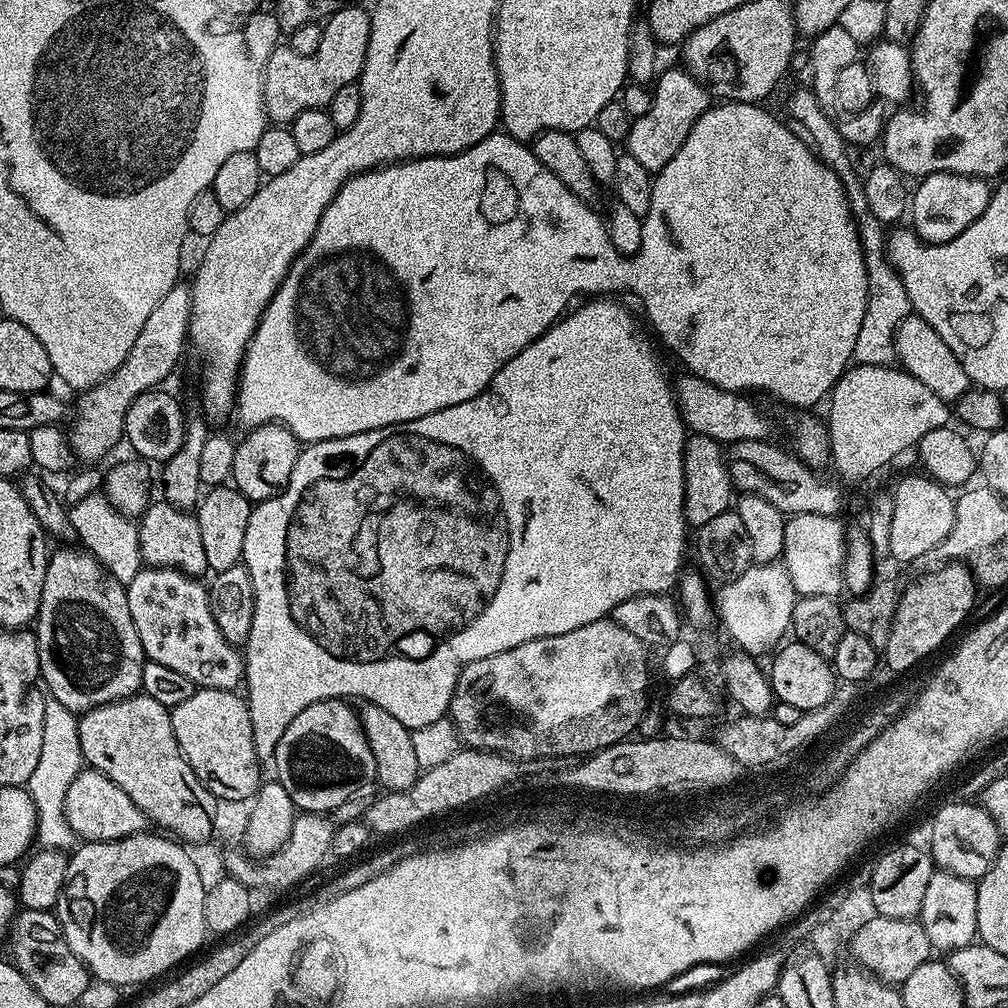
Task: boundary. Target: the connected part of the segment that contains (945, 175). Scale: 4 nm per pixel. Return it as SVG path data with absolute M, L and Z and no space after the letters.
M932 172L917 184L910 192L910 224L925 244L945 244L958 238L986 210L994 191L987 179L949 172Z

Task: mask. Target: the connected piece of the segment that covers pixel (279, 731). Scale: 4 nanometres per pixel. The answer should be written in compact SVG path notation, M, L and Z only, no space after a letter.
M592 298L581 306L577 312L569 311L559 322L547 328L544 333L526 350L519 352L494 378L487 388L466 402L458 402L458 406L450 406L442 410L434 410L434 414L426 414L426 418L414 418L406 426L394 428L379 428L366 430L362 434L350 434L333 440L317 440L309 443L294 462L294 470L290 474L290 482L280 491L280 495L272 496L269 500L259 501L250 514L250 522L246 522L246 542L242 563L248 569L250 582L254 586L254 622L250 626L247 644L243 645L244 658L243 683L248 684L246 703L250 714L250 726L254 734L254 750L262 762L268 762L275 757L278 738L286 734L286 726L306 710L314 702L323 700L339 700L361 696L361 701L377 704L386 710L386 714L394 714L402 726L410 730L430 726L430 722L445 719L452 695L456 689L462 670L470 662L478 662L478 658L490 658L490 654L502 654L502 650L510 650L514 646L522 646L522 642L530 642L534 638L566 634L566 630L578 630L578 626L586 626L595 620L603 620L618 606L618 602L626 602L626 598L635 596L658 596L668 594L677 587L678 577L685 567L684 543L689 543L690 532L684 523L684 441L686 429L684 419L680 416L680 408L676 405L676 393L673 385L668 384L668 376L652 349L652 344L640 333L640 324L632 317L632 312L624 304L619 304L616 298Z

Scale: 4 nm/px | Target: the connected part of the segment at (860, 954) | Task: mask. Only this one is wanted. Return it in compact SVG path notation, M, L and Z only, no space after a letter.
M878 915L852 934L851 946L851 959L855 963L893 986L903 985L904 980L910 978L910 974L914 974L914 970L926 963L934 952L930 938L926 938L926 930L920 925L919 919L903 920Z

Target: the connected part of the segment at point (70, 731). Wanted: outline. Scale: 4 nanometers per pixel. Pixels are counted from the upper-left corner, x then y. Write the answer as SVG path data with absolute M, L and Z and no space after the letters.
M51 698L45 699L44 705L46 715L42 718L42 755L26 785L36 811L34 840L40 848L68 850L73 847L74 837L70 822L66 822L66 790L70 790L70 782L74 782L81 768L85 767L78 738L78 716L77 713L66 710L62 702Z

